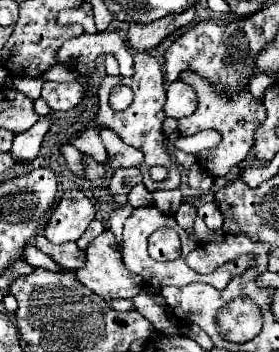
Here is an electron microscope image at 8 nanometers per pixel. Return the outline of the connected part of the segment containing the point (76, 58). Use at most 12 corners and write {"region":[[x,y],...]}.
{"region":[[117,31],[69,39],[57,57],[63,65],[113,55],[121,75],[133,75],[133,57]]}

